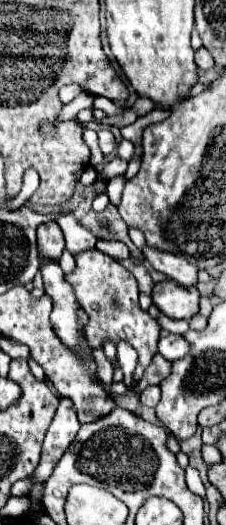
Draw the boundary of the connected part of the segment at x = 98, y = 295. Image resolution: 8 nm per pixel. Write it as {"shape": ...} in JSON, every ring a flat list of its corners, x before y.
{"shape":[[92,248,92,250,84,250,80,254,74,256,76,258,76,268,72,274,66,274,66,280,74,286,74,292,78,296,78,302,80,306,84,308,84,312,88,314,88,324,84,328,84,334,86,334,86,342,90,346,90,350,98,350,104,346,104,342,128,342,136,352,138,352,138,366,136,366,136,374,134,378,138,380,144,370,148,368,148,364,152,362,154,354,156,354,156,344,158,344,158,338,160,338,160,324,148,314,148,312,142,312,140,306,138,306,138,284,136,284,136,278,114,258,102,254,100,250]]}

